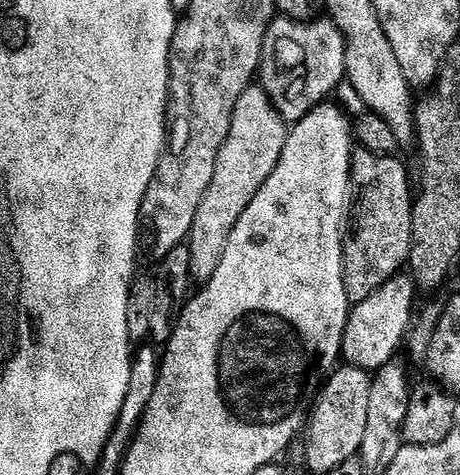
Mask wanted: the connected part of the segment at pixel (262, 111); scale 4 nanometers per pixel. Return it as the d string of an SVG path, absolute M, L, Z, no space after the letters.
M252 85L240 93L228 137L216 157L212 185L208 185L208 193L204 193L200 209L196 209L196 221L192 221L188 246L192 257L190 278L195 284L208 282L212 273L216 273L232 229L236 229L244 209L252 205L252 197L260 193L260 185L272 177L272 169L276 169L280 153L284 153L287 134L288 124L282 120L262 86Z

